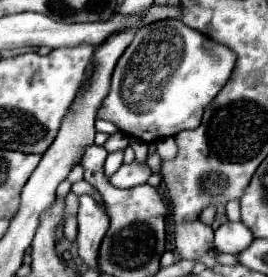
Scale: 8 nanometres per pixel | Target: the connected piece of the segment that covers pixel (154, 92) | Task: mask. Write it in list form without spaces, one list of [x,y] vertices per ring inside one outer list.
[[[178,19],[156,21],[140,29],[116,63],[110,93],[96,117],[114,123],[122,133],[144,143],[174,137],[184,129],[200,125],[204,107],[228,83],[236,65],[230,47],[214,43],[208,35],[194,31]]]

